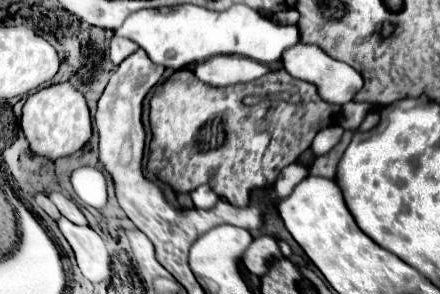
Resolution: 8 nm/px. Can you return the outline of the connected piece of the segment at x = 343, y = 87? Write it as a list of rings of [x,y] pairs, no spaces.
[[[299,42],[295,48],[289,48],[285,54],[283,54],[283,66],[285,70],[293,76],[293,78],[299,78],[299,80],[305,80],[305,82],[311,82],[317,86],[319,90],[319,96],[325,100],[325,102],[331,102],[331,104],[347,104],[353,100],[353,96],[361,90],[363,86],[363,78],[349,66],[349,64],[341,64],[339,60],[333,60],[331,56],[327,56],[325,52],[321,52],[321,48],[315,48],[311,44],[303,44]]]

